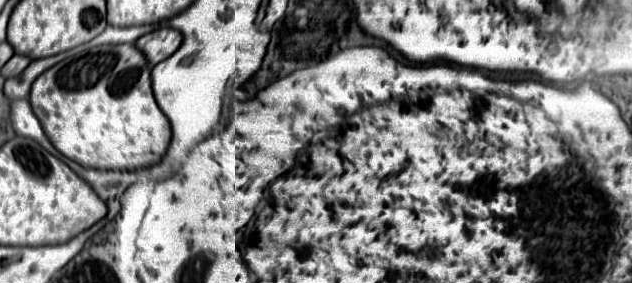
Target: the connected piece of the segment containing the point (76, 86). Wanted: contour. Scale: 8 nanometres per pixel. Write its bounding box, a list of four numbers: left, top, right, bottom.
[31,45,171,169]

